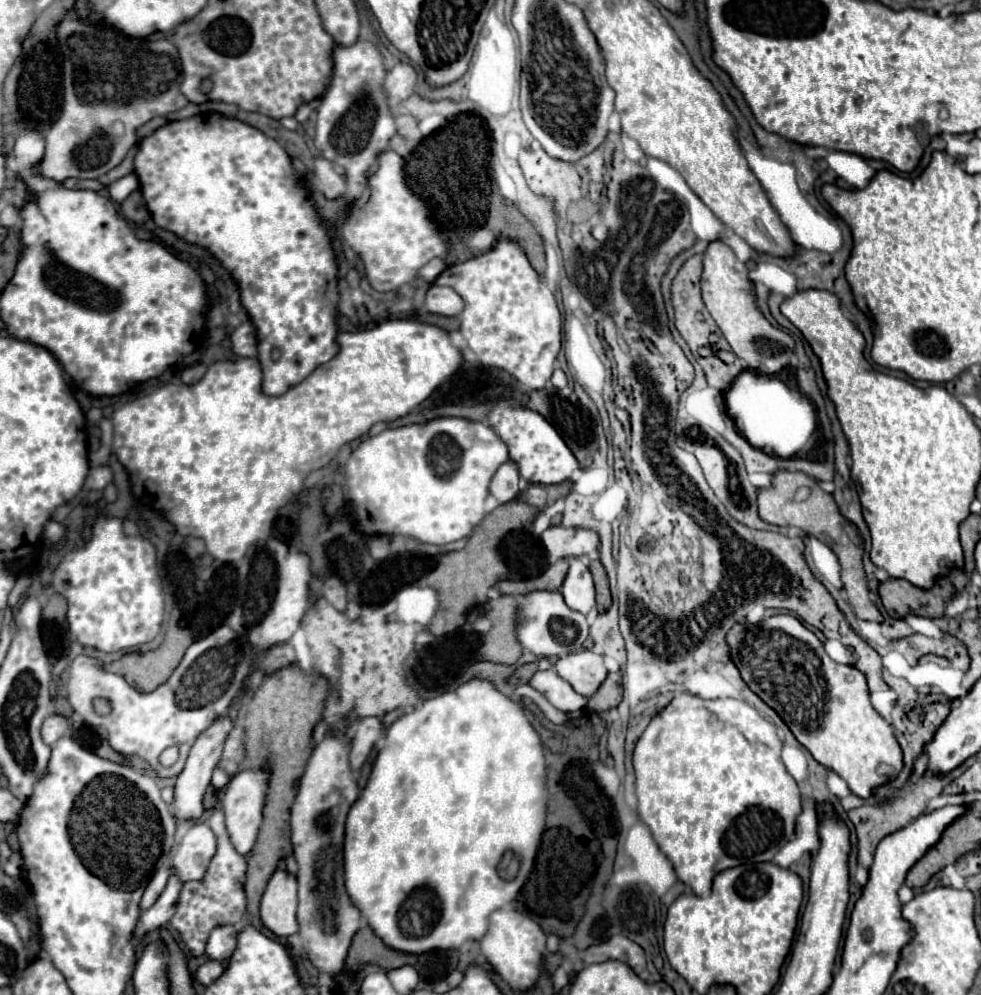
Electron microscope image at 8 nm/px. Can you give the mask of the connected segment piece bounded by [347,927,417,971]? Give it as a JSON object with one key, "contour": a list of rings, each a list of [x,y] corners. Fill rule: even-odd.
{"contour":[[[363,927],[355,933],[351,947],[349,947],[349,955],[347,955],[347,965],[357,971],[359,967],[363,967],[365,963],[377,963],[383,969],[395,969],[399,965],[407,965],[407,963],[417,963],[415,957],[411,959],[411,955],[391,949],[387,947],[375,933],[371,927]]]}

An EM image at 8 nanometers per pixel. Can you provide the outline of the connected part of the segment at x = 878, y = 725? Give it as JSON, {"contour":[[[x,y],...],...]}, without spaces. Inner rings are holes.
{"contour":[[[775,615],[755,627],[745,627],[743,623],[739,623],[727,633],[727,643],[731,647],[731,657],[749,689],[757,693],[771,709],[775,709],[793,731],[795,739],[809,749],[815,761],[819,761],[827,769],[833,769],[841,779],[845,779],[855,795],[869,799],[873,789],[889,783],[901,773],[901,745],[895,737],[895,729],[871,705],[865,675],[855,667],[835,663],[825,653],[823,643],[793,615]]]}

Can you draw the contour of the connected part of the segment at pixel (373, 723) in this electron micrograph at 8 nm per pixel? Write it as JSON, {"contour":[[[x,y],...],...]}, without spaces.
{"contour":[[[363,717],[351,727],[351,731],[349,731],[349,737],[351,737],[349,761],[351,761],[353,769],[359,769],[365,763],[375,741],[383,735],[383,731],[385,731],[385,727],[379,717]]]}

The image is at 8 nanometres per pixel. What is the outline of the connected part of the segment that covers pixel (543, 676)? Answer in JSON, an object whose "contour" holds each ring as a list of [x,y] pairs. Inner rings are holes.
{"contour":[[[553,669],[547,671],[537,671],[533,679],[529,681],[531,687],[535,687],[539,693],[543,693],[551,705],[555,705],[563,713],[573,713],[579,711],[587,705],[587,697],[579,695],[563,677],[559,677]]]}

